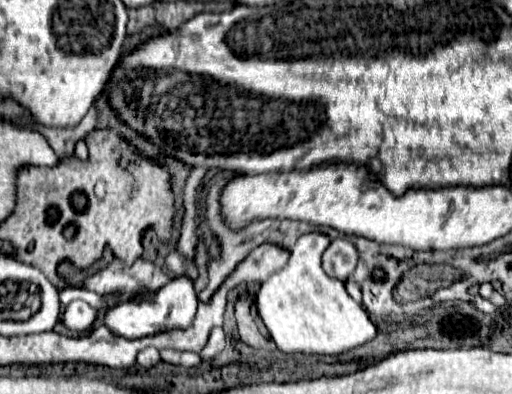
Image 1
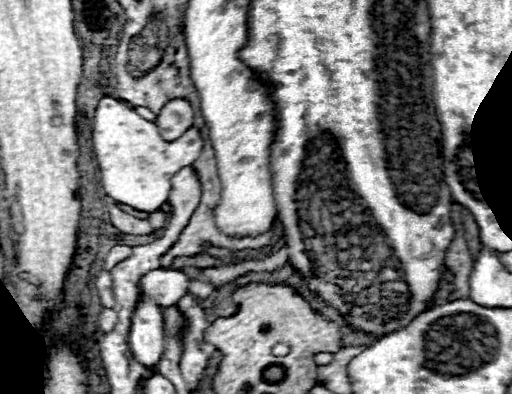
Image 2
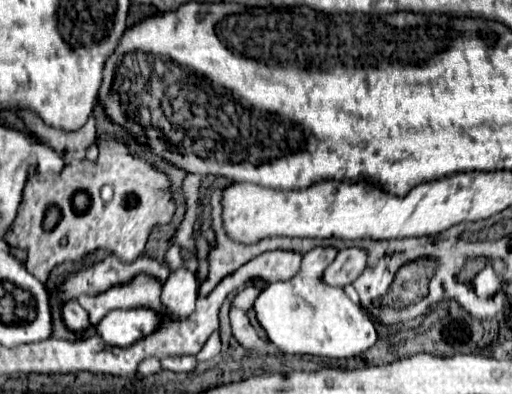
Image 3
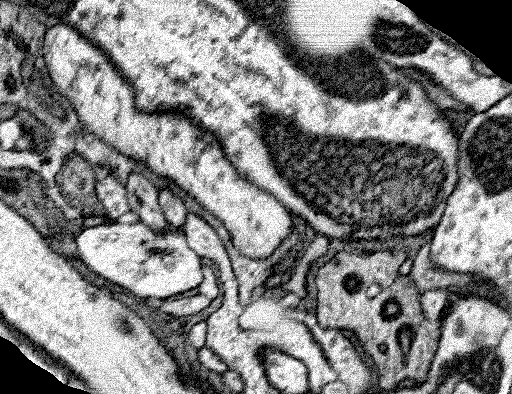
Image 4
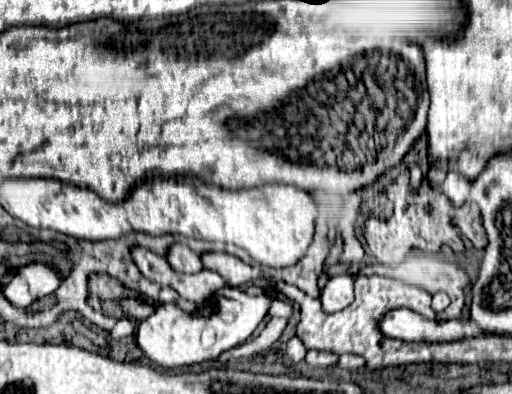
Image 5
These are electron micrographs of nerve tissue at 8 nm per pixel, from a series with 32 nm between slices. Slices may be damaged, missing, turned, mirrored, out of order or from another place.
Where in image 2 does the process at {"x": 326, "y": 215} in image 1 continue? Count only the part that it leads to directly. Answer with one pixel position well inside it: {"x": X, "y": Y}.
{"x": 239, "y": 117}

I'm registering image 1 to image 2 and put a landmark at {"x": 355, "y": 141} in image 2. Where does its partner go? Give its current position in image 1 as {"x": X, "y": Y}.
{"x": 308, "y": 87}

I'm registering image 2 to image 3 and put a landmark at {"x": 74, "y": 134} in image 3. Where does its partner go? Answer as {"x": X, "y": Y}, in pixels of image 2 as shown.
{"x": 339, "y": 371}

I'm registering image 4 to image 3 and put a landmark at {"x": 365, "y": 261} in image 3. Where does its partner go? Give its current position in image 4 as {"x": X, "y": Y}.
{"x": 128, "y": 185}

